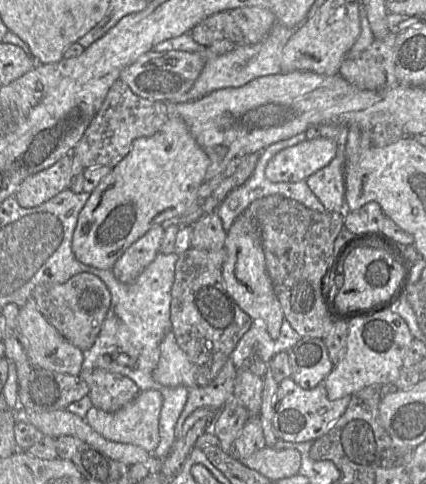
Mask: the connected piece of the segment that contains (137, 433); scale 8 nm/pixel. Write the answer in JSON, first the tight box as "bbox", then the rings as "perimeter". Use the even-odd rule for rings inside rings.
{"bbox":[85,390,162,453],"perimeter":[[[158,390],[140,391],[133,401],[116,412],[104,412],[93,406],[88,410],[85,420],[96,432],[108,440],[137,445],[153,453],[159,443],[162,400],[162,394]]]}

